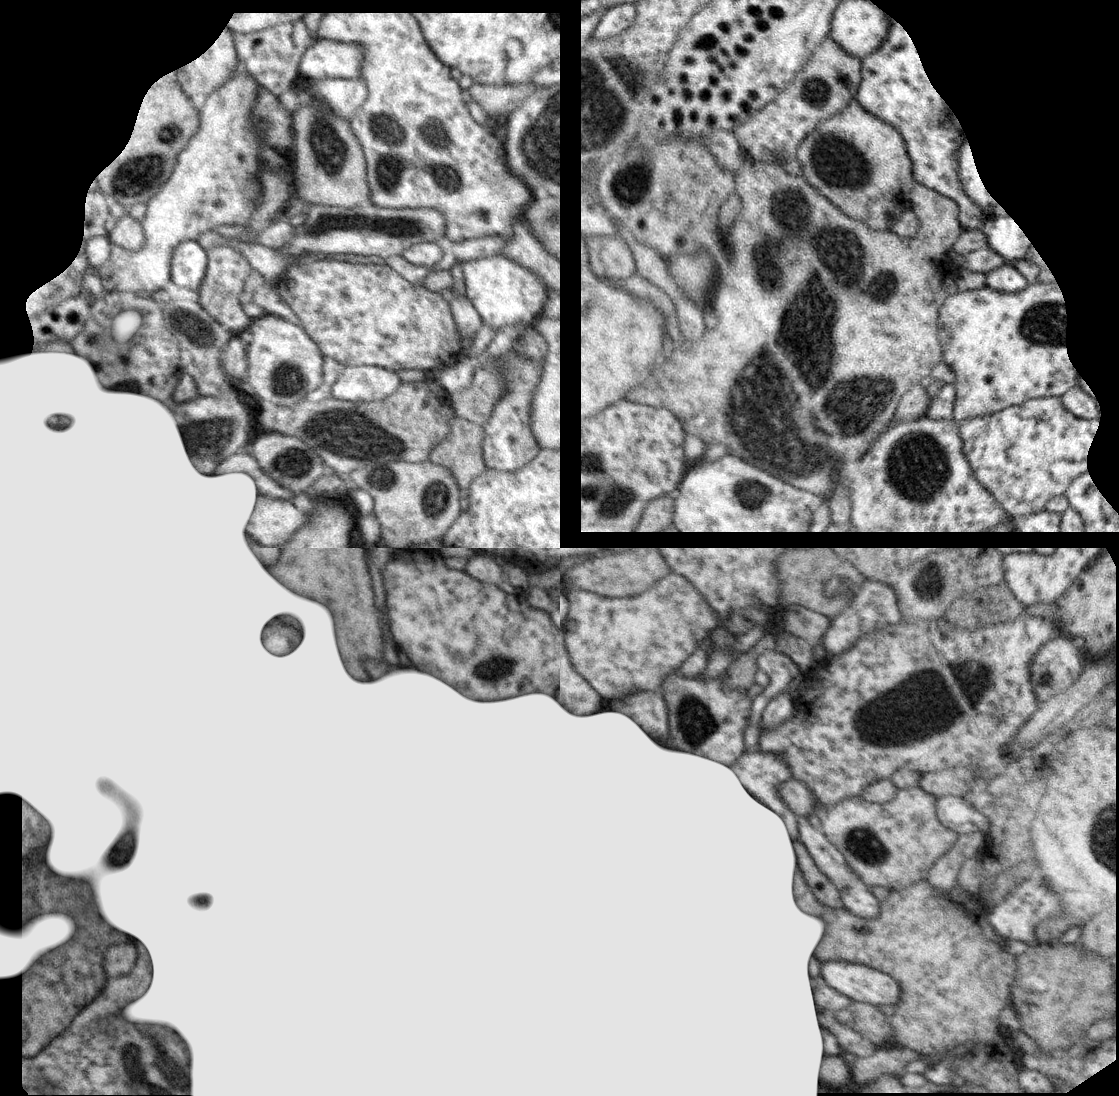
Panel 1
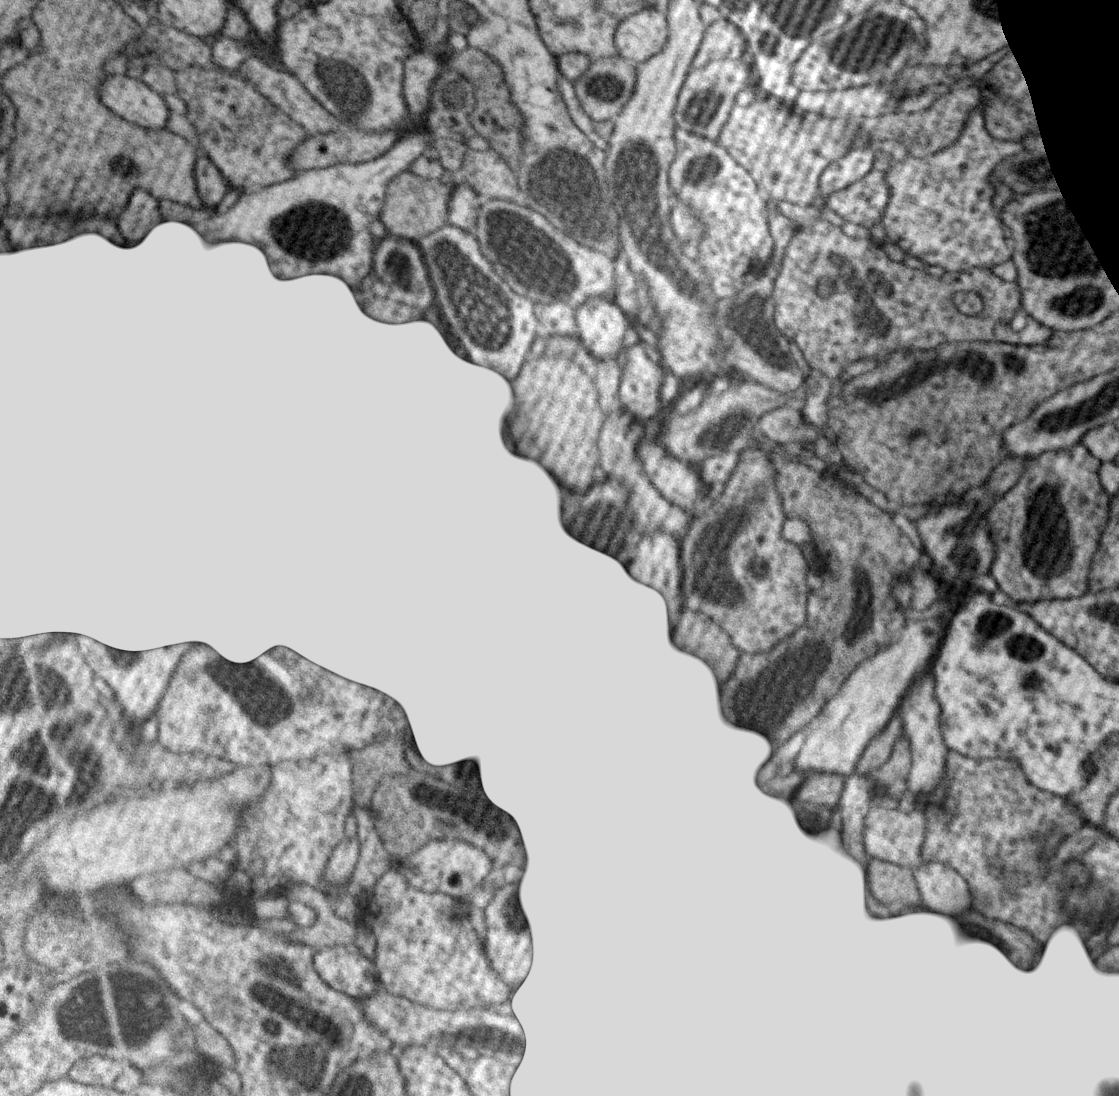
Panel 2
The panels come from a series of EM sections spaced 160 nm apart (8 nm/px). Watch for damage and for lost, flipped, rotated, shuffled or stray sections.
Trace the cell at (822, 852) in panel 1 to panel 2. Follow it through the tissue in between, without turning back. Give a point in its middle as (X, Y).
(142, 218)

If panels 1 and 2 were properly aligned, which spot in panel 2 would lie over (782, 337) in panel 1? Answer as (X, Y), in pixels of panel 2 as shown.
(43, 768)

